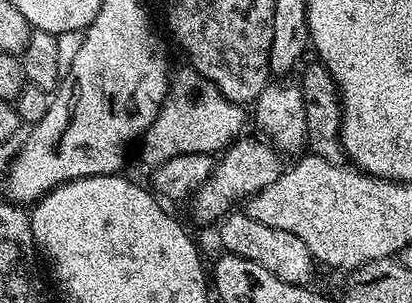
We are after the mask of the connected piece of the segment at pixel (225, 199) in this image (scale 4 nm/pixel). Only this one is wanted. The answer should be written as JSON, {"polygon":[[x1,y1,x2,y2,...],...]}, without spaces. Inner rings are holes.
{"polygon":[[243,134,225,149,217,157,214,172,208,178,208,182,204,182,204,186,200,186,198,193,192,197,194,216,200,223,213,225,221,221,235,206,241,205,251,196,260,194,264,186,272,186,272,182,276,182,276,178,282,176,284,163,282,164,283,157,278,149,265,139,254,136]]}

